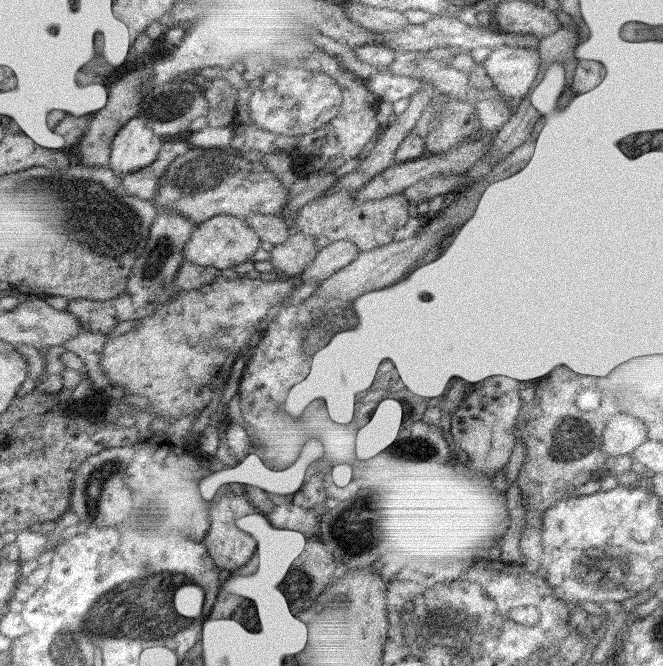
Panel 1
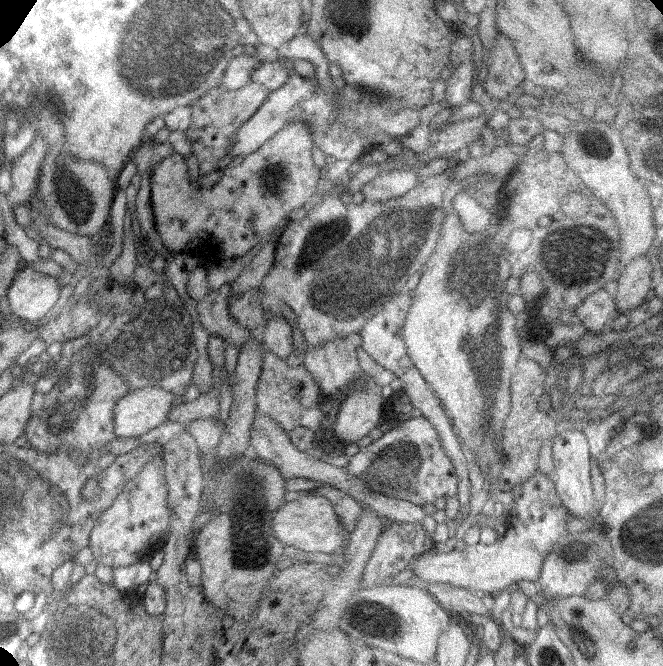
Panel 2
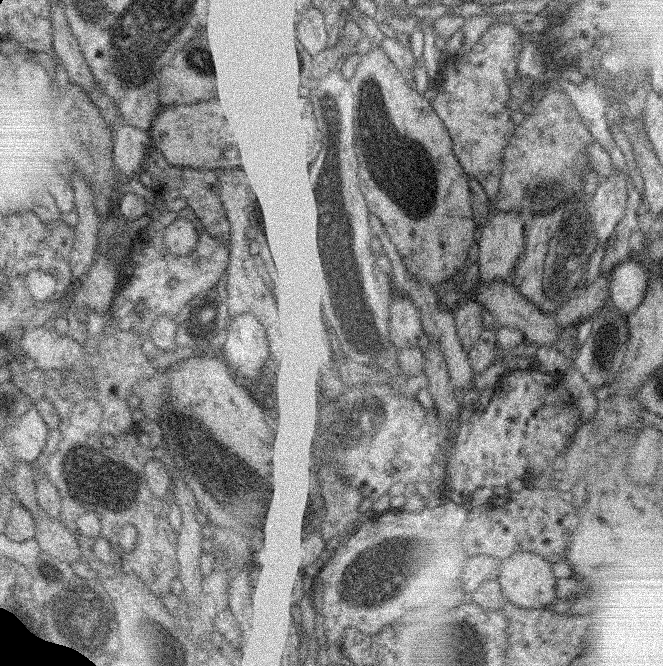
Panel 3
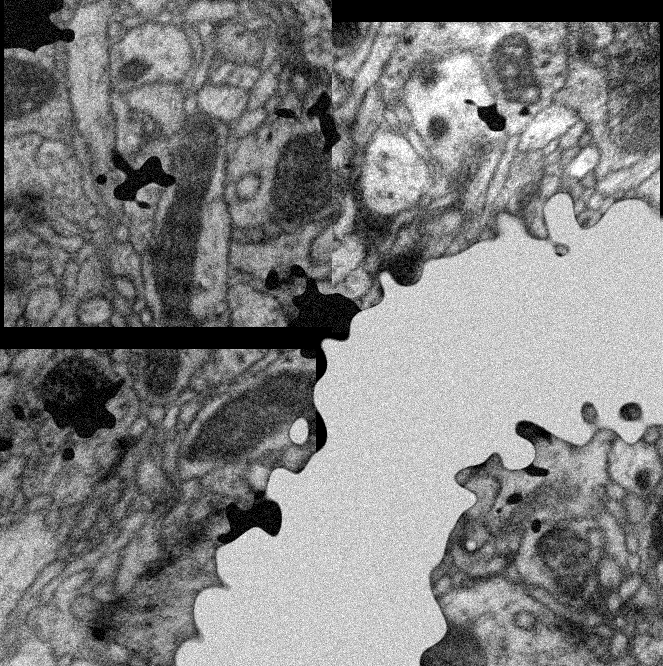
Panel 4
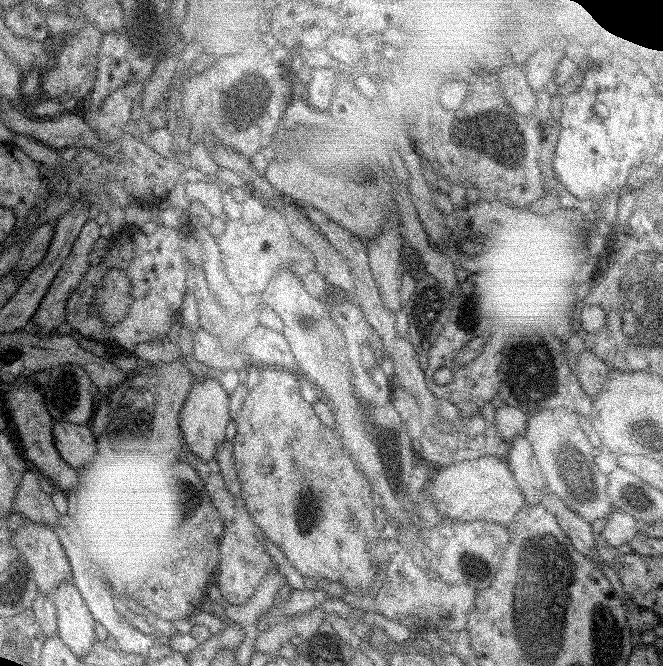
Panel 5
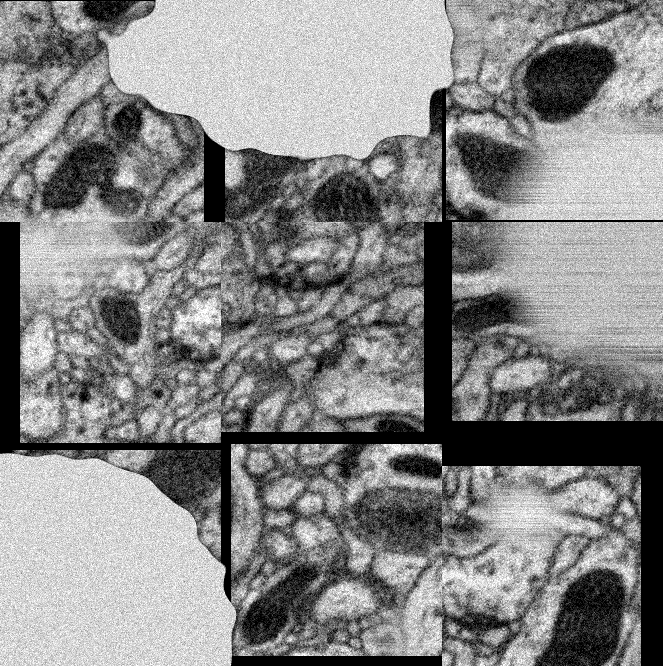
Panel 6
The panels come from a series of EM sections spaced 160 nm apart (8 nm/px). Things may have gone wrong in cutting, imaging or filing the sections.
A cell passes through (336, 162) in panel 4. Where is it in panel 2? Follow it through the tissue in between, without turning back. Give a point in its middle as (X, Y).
(408, 465)

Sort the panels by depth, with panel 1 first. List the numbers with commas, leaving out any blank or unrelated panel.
1, 5, 3, 6, 2, 4

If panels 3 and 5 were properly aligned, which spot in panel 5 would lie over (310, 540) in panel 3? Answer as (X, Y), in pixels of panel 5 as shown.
(310, 127)

